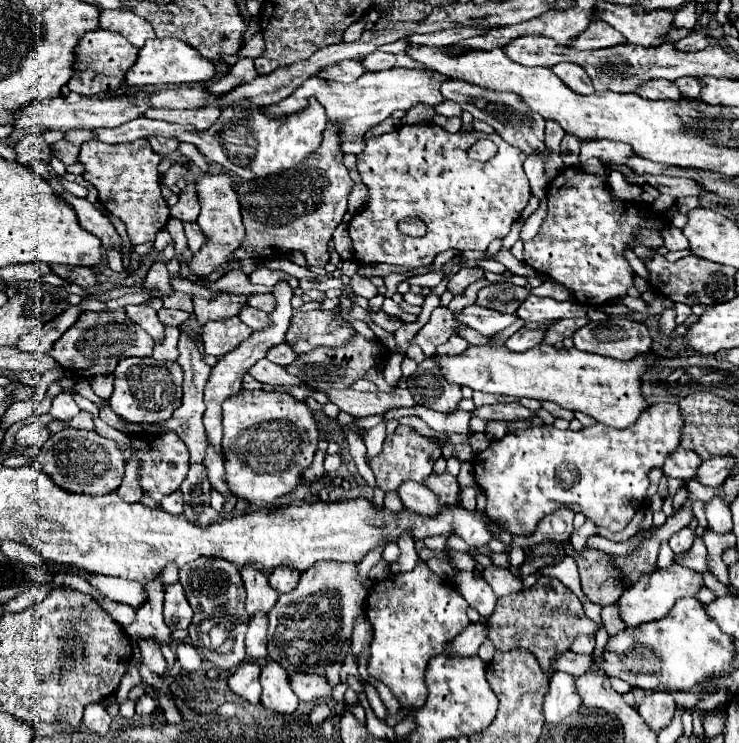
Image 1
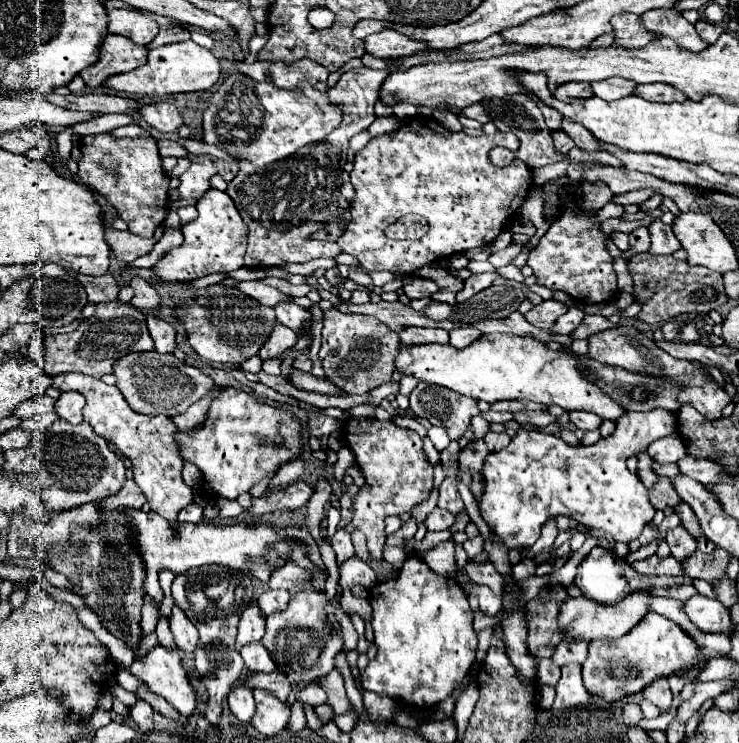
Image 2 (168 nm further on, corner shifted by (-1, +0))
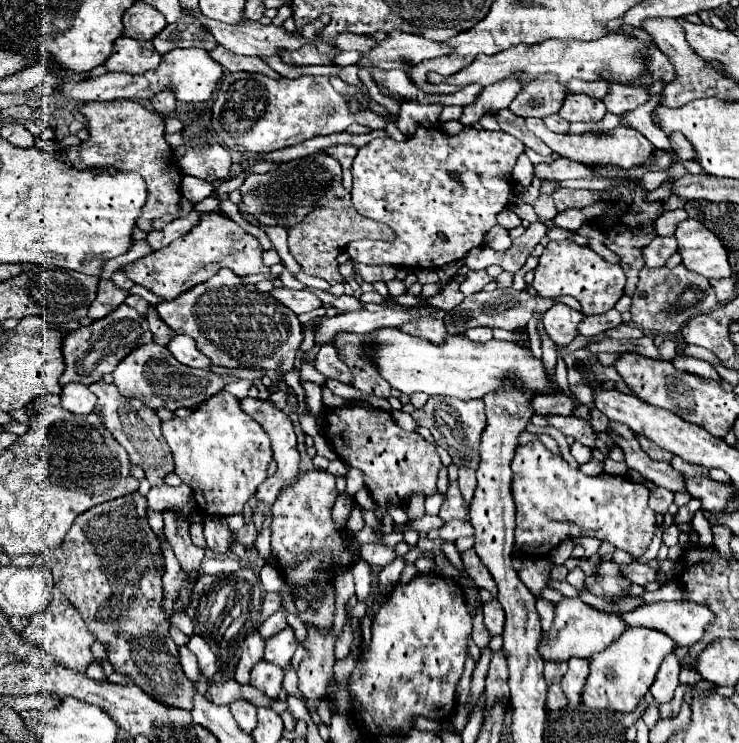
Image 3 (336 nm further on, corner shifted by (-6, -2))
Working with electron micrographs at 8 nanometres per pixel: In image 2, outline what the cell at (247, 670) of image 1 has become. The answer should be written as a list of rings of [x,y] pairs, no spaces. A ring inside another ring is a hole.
[[[233,686],[231,688],[231,694],[227,698],[227,704],[229,704],[229,710],[233,712],[233,716],[239,720],[239,722],[249,722],[251,716],[255,714],[255,702],[253,702],[253,692],[245,686]]]

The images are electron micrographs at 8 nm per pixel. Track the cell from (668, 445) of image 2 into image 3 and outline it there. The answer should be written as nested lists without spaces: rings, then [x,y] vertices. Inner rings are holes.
[[[638,436],[638,440],[640,440],[642,450],[644,450],[652,460],[664,460],[664,462],[670,462],[670,460],[674,458],[674,454],[662,450],[662,448],[660,448],[658,444],[654,444],[652,440],[648,440],[648,438],[640,438],[640,436]]]

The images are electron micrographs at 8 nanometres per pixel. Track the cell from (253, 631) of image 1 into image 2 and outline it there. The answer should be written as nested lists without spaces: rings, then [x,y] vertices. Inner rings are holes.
[[[255,642],[255,644],[247,644],[241,650],[241,656],[245,660],[245,668],[249,672],[273,672],[277,670],[277,664],[271,660],[269,652],[263,648],[263,644]]]

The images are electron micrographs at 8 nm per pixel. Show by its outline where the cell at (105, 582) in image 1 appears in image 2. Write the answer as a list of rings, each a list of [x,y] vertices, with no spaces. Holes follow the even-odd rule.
[[[163,616],[159,618],[159,624],[157,624],[155,632],[157,632],[157,638],[159,638],[161,644],[167,644],[169,648],[177,648],[177,646],[175,646],[175,640],[173,640],[173,636],[171,636],[169,620],[167,620],[167,618],[163,618]]]

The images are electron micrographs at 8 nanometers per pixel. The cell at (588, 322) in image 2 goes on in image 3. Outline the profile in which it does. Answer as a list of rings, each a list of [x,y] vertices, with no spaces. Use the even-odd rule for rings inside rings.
[[[620,324],[620,326],[612,328],[612,330],[606,330],[604,334],[610,336],[610,338],[640,338],[640,336],[644,336],[642,330],[632,326],[632,324]]]

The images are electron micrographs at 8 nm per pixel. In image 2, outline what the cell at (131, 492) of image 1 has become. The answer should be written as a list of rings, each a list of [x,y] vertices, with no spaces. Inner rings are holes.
[[[127,480],[119,494],[101,500],[103,508],[107,508],[107,528],[99,528],[99,532],[71,532],[71,544],[43,548],[41,552],[45,556],[39,560],[39,564],[65,574],[73,584],[73,592],[83,598],[83,602],[99,616],[103,628],[107,628],[115,638],[119,636],[133,650],[143,640],[139,626],[145,596],[143,560],[139,560],[139,556],[135,556],[135,548],[131,548],[131,532],[123,528],[123,516],[119,516],[119,508],[141,508],[145,502],[147,500],[141,488],[133,480]],[[75,540],[83,544],[83,548],[79,548],[79,556],[75,556]]]

